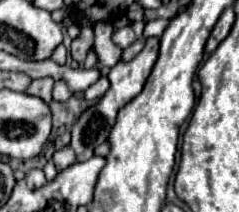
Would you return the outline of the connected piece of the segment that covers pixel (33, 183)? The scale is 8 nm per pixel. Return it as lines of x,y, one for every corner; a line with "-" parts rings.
31,169
27,175
25,175
25,181
27,181
27,187
29,189
39,189
47,183
45,179
45,173
41,169

